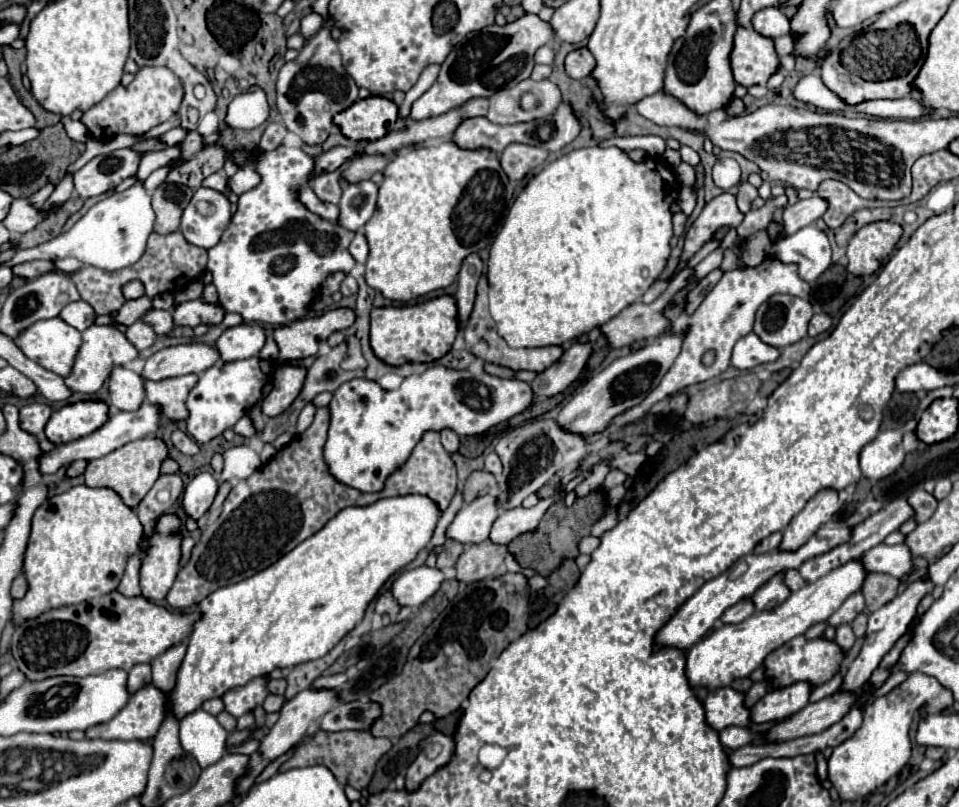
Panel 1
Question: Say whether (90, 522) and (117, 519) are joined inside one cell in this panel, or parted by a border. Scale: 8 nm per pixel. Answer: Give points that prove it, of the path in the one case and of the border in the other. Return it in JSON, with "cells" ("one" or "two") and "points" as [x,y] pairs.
{"cells":"one","points":[[116,518]]}

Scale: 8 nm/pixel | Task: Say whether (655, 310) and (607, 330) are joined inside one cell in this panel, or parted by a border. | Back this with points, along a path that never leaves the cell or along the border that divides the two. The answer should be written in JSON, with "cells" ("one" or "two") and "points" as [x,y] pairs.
{"cells":"one","points":[[631,323]]}

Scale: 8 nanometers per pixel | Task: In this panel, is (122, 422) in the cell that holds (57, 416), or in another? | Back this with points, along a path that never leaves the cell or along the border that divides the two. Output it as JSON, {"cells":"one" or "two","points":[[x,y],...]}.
{"cells":"two","points":[[56,446],[94,433],[96,429],[100,429],[109,419]]}

